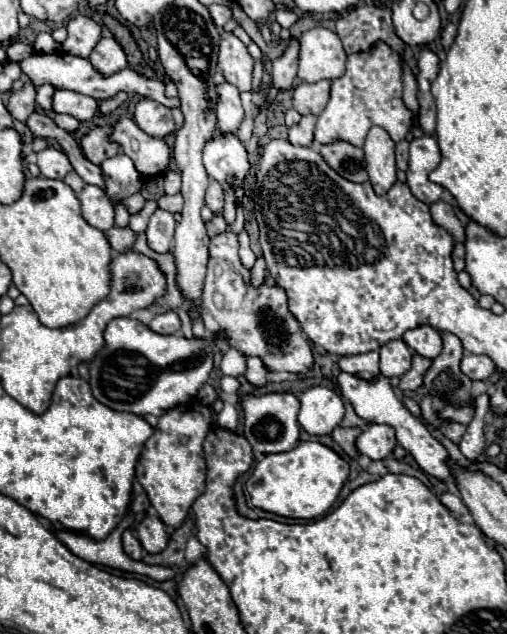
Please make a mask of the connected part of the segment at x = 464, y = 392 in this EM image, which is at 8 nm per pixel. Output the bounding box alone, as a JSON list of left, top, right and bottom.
[424,332,472,404]

